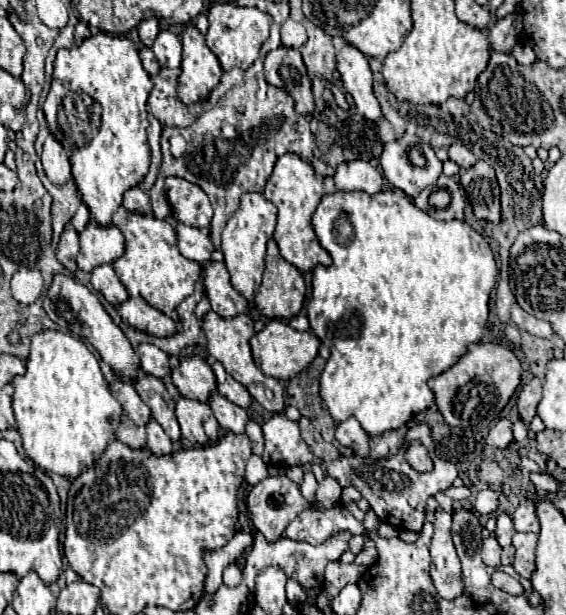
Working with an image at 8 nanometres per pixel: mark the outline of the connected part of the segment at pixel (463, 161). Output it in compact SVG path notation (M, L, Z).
M454 143L454 145L450 145L450 161L454 161L460 167L468 169L468 167L472 167L476 163L476 157L474 157L474 153L468 147Z

